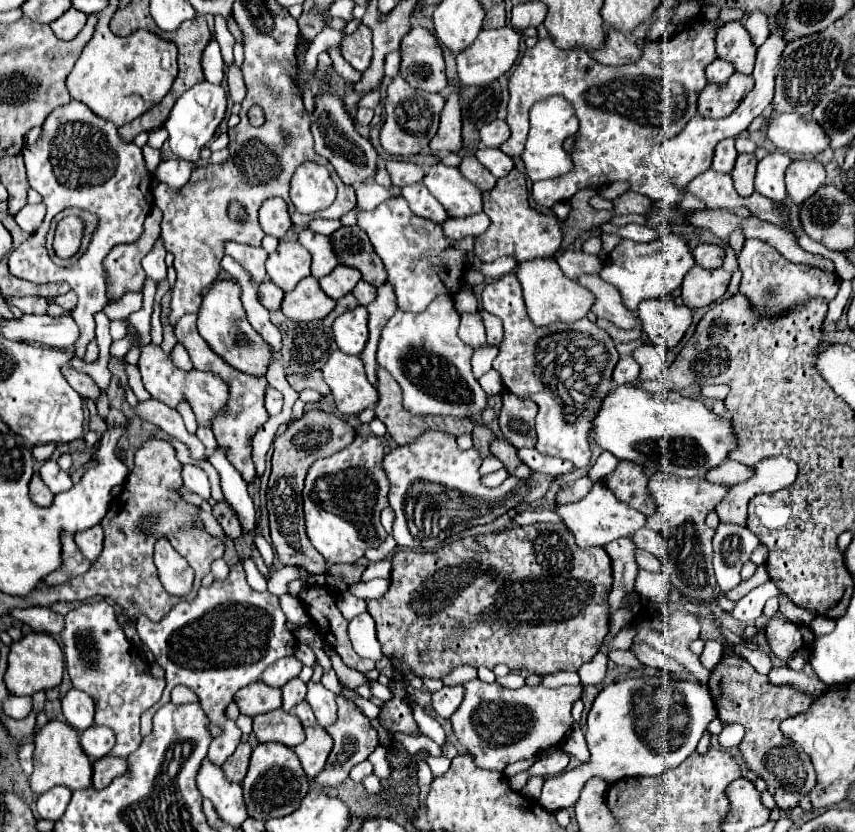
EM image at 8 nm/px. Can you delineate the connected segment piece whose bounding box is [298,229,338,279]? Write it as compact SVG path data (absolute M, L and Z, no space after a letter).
M304 229L300 233L298 241L312 255L312 277L320 279L320 277L328 275L338 265L334 249L332 249L332 243L330 243L330 237L320 235L320 233L312 233L310 229Z

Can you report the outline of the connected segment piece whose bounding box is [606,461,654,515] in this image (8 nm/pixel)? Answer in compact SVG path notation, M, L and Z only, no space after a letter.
M620 461L614 473L606 477L606 485L614 491L614 495L634 509L642 511L644 515L650 515L654 511L654 501L646 491L646 475L642 467L630 461Z

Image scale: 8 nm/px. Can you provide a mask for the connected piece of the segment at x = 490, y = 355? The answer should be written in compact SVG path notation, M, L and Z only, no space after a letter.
M484 347L484 349L478 349L474 355L472 355L472 369L474 369L474 377L480 379L486 371L492 369L492 361L498 353L498 347Z

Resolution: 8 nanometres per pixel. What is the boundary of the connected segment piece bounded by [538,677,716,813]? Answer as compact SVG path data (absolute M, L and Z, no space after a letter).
M636 677L636 679L624 679L612 683L600 691L600 695L596 697L588 713L586 741L592 755L590 761L572 771L546 779L538 805L542 805L550 813L572 807L578 801L584 783L594 775L602 777L606 783L612 783L624 777L654 777L654 775L662 775L668 769L674 769L696 751L700 737L704 735L706 727L714 717L716 717L716 709L706 683L678 681L668 677Z

